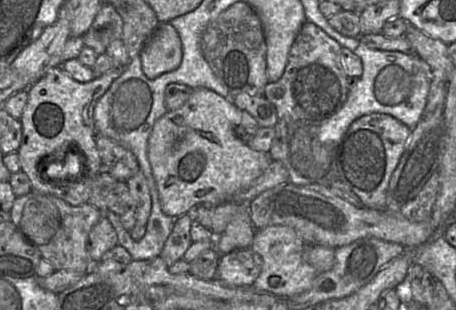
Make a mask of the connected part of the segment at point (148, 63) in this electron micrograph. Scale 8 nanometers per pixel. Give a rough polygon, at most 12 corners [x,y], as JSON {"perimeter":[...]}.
{"perimeter":[[161,23],[140,53],[150,79],[176,70],[180,37]]}

